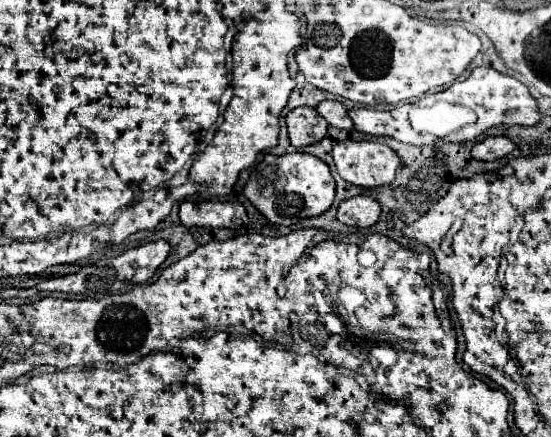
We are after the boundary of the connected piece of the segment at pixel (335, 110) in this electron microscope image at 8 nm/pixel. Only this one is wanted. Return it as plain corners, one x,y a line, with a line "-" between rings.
325,100
317,106
317,112
329,122
329,126
335,126
335,128
341,128
341,130
351,130
353,128
353,122
347,114
347,108
341,102

